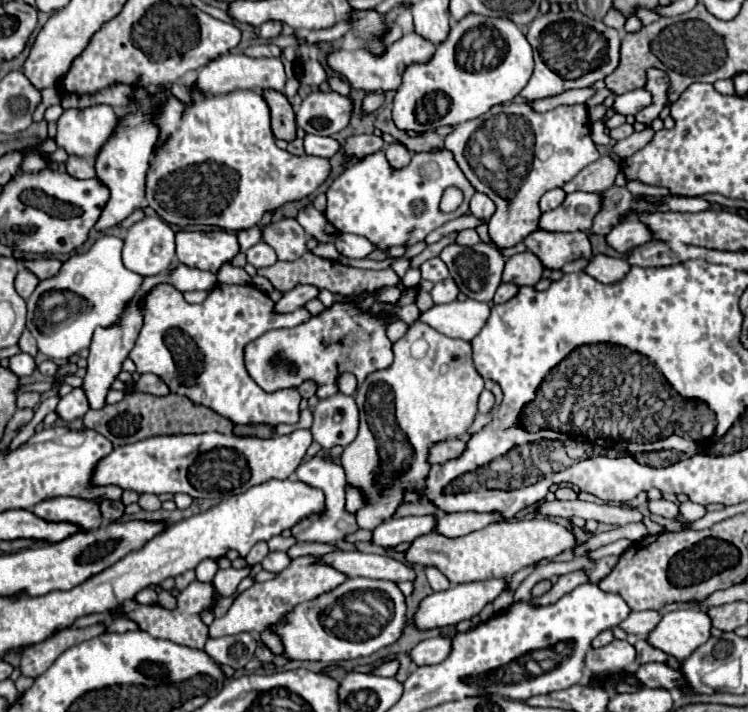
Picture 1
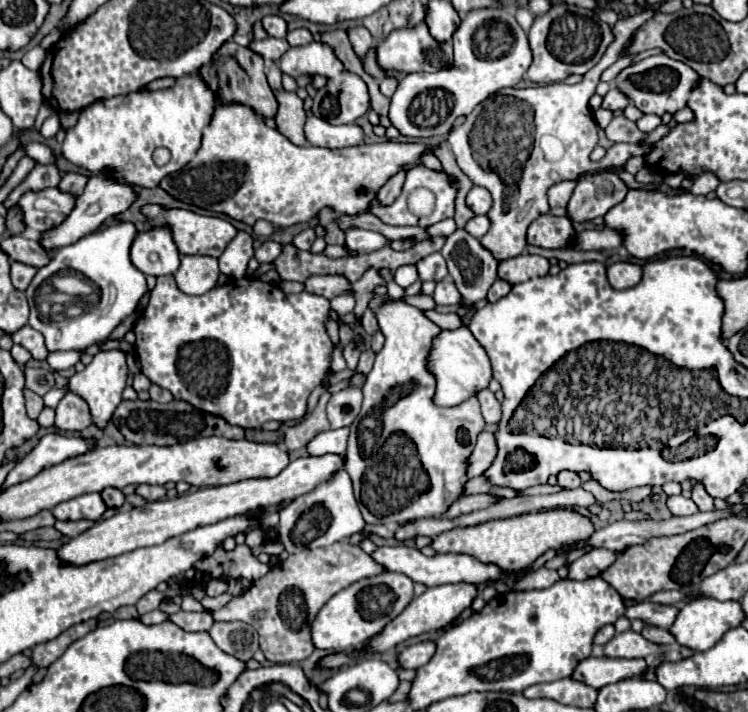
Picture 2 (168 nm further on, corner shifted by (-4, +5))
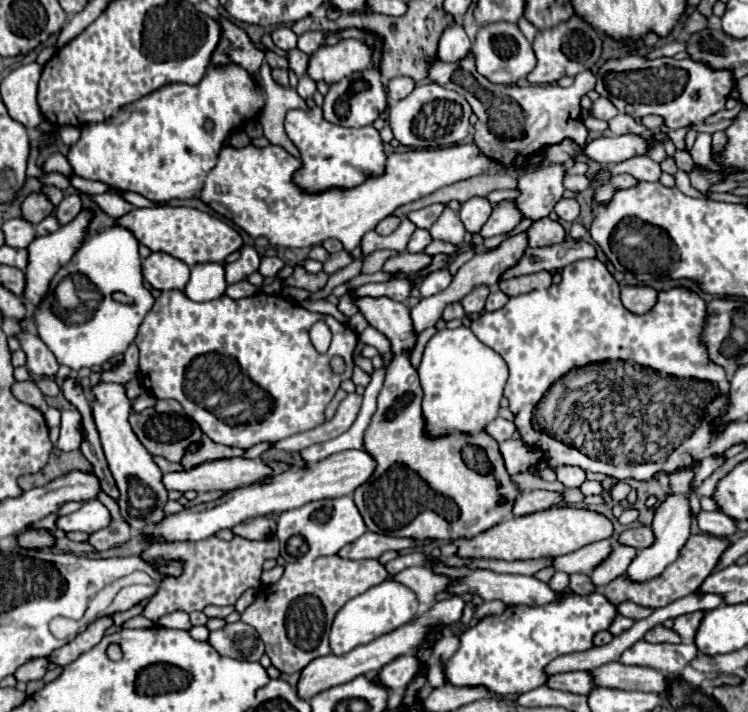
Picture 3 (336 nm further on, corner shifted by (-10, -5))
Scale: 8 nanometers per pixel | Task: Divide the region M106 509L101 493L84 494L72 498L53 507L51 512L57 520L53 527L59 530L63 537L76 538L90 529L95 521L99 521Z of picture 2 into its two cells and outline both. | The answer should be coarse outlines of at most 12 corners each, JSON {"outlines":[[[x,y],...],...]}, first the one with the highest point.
{"outlines":[[[101,493],[61,502],[57,521],[99,521],[106,509]],[[56,521],[53,526],[68,539],[80,536],[95,521]]]}

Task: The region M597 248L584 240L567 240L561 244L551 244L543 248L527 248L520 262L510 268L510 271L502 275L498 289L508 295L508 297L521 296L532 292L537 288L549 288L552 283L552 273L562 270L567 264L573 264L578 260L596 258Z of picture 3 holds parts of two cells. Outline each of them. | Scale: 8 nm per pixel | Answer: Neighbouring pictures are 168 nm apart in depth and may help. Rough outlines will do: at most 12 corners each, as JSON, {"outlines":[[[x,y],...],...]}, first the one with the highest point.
{"outlines":[[[584,240],[527,248],[501,279],[562,270],[578,260],[596,258]],[[535,272],[501,279],[508,297],[549,288],[552,273]]]}

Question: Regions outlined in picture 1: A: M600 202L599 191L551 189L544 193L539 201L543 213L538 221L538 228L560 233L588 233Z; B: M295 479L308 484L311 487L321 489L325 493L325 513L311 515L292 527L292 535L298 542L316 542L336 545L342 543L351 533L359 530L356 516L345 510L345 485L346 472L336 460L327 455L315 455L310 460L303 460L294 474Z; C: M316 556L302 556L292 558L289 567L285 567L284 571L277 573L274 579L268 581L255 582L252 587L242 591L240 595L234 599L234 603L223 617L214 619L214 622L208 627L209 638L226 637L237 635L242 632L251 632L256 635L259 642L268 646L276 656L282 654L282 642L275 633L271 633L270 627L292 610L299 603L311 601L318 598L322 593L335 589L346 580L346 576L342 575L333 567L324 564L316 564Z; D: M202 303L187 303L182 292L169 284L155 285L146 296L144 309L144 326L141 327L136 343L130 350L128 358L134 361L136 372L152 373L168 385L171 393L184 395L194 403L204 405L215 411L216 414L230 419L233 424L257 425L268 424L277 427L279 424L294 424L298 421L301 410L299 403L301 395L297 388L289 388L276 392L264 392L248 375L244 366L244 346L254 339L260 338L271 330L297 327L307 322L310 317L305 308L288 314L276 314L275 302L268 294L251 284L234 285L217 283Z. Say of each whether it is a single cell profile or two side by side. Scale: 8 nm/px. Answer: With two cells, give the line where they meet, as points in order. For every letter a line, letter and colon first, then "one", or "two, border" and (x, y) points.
A: two, border (568, 191), (561, 203), (543, 212)
B: one
C: one
D: one

